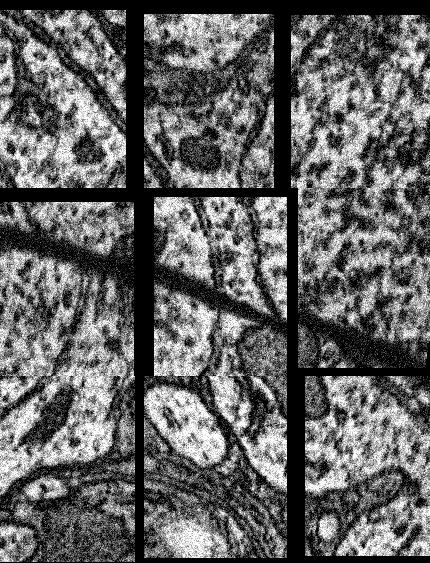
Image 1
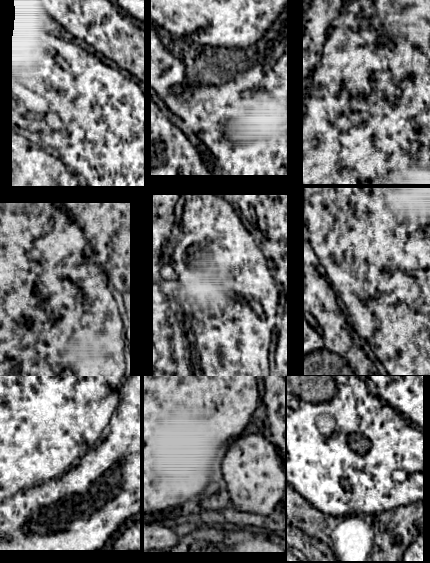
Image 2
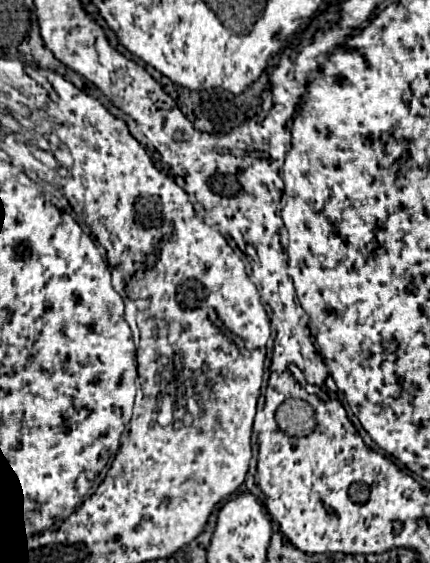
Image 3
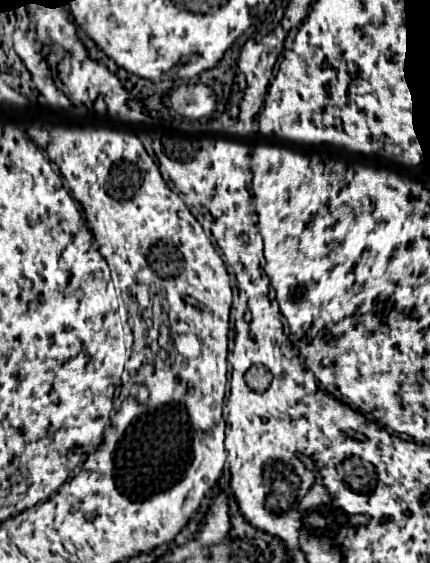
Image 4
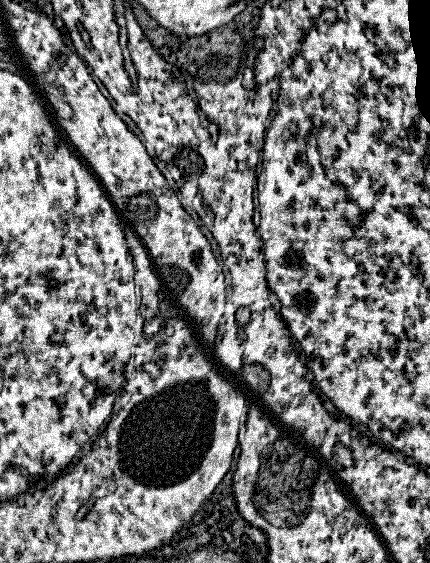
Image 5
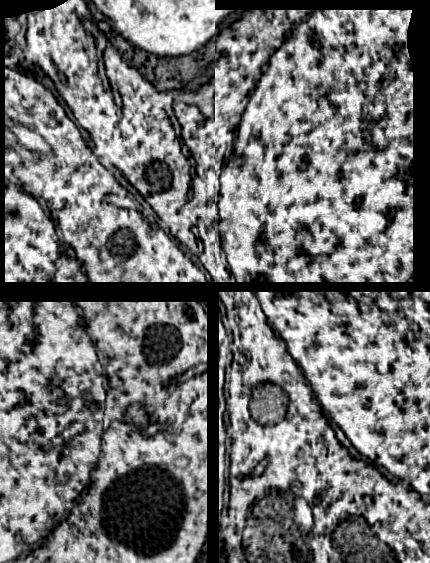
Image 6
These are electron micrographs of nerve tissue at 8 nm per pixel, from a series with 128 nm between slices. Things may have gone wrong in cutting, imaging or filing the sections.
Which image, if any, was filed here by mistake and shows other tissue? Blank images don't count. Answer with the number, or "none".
none

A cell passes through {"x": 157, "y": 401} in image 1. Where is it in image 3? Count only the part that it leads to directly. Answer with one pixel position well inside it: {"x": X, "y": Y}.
{"x": 240, "y": 546}

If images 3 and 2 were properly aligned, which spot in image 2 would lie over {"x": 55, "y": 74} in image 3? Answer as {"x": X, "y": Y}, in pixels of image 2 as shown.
{"x": 65, "y": 36}

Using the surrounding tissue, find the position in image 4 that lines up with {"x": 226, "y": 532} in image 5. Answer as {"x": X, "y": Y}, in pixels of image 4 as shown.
{"x": 223, "y": 541}

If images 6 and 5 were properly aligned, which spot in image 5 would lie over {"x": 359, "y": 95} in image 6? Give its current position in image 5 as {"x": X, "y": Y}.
{"x": 403, "y": 73}

